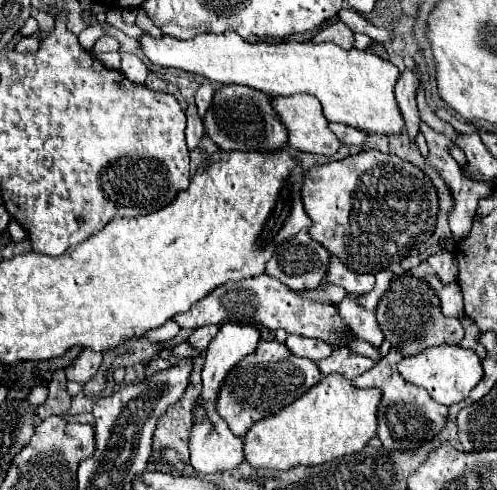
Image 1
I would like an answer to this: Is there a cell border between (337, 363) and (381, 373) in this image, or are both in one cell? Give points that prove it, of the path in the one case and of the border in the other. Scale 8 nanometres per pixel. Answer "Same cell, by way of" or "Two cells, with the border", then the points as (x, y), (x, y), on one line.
Two cells, with the border (352, 380), (357, 379), (357, 377), (372, 369), (376, 362)

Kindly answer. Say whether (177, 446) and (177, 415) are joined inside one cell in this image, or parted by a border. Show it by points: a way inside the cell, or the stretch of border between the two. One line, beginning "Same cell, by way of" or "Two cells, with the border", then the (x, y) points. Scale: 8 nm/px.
Same cell, by way of (174, 431)

